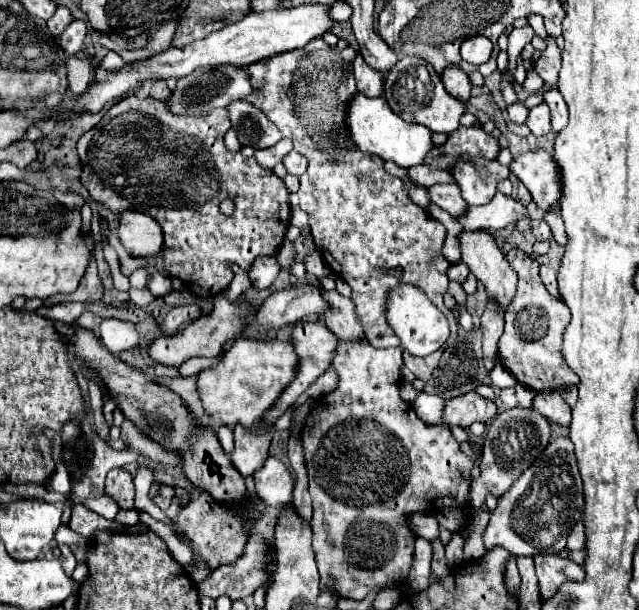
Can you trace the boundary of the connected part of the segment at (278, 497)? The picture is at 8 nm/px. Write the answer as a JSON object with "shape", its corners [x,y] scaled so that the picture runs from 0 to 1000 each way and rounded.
{"shape":[[[423,748],[416,761],[397,774],[397,787],[401,787],[401,810],[419,830],[451,826],[457,820],[460,784],[454,770],[444,764],[444,757],[438,757],[435,751]]]}

